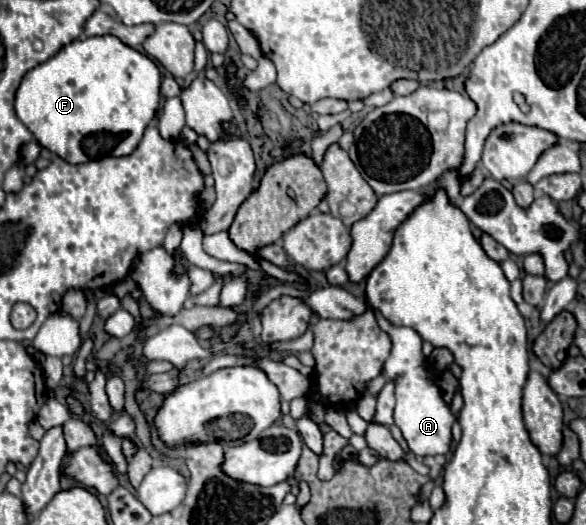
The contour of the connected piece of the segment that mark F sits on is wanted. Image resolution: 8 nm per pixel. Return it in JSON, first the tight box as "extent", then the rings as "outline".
{"extent":[16,36,160,164],"outline":[[[90,36],[62,46],[50,60],[26,72],[16,92],[16,114],[44,148],[70,164],[80,164],[104,156],[130,154],[148,122],[156,116],[158,100],[160,70],[146,54],[122,44],[116,36]]]}

